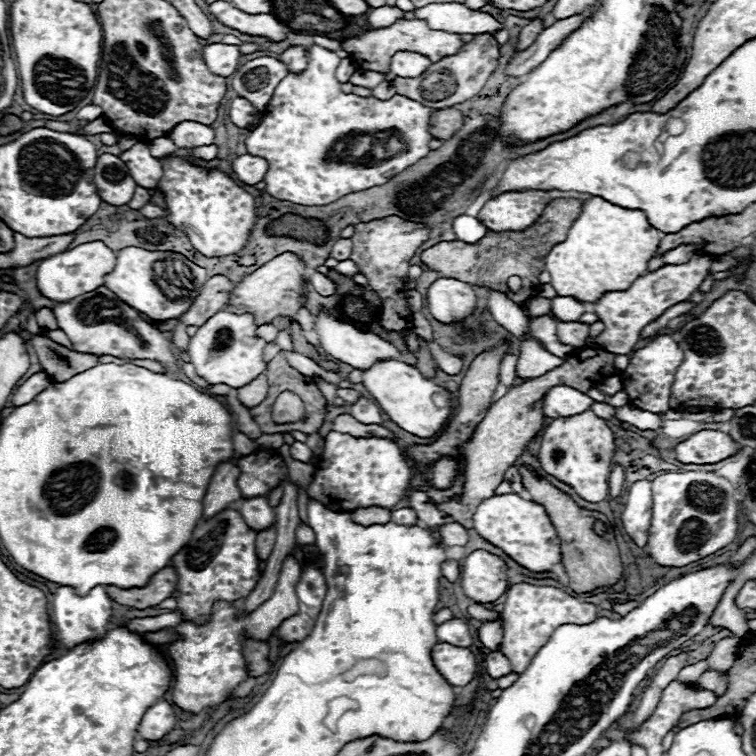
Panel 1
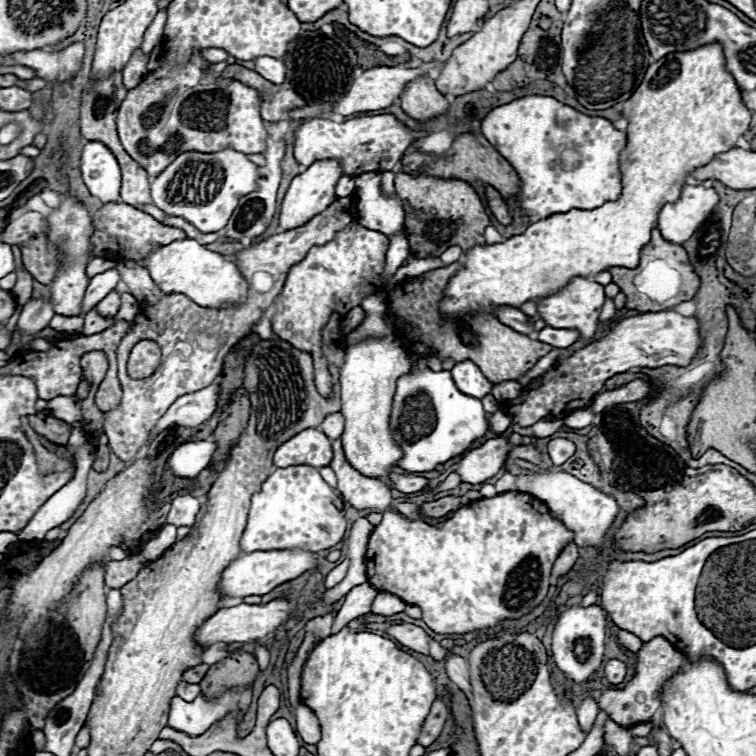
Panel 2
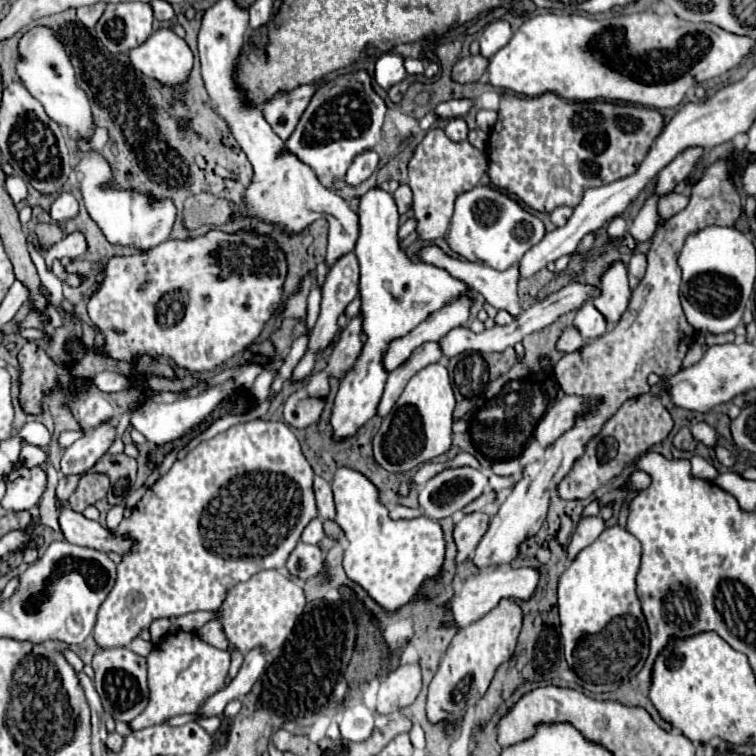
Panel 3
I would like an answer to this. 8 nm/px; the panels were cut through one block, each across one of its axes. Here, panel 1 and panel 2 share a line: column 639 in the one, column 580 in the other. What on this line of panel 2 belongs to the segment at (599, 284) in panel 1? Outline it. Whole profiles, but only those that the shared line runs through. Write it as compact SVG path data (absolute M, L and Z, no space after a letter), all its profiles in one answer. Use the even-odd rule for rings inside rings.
M706 44L706 46L700 46L696 50L690 50L690 52L670 52L666 54L664 58L660 58L658 62L650 64L650 68L646 70L644 74L644 80L642 84L636 88L636 92L624 102L624 108L622 108L622 118L628 120L628 128L626 128L626 146L624 150L620 152L620 174L622 174L622 194L618 200L614 202L606 202L594 210L576 210L572 208L570 212L564 212L564 214L554 214L554 216L548 216L544 220L538 220L534 224L530 224L526 228L524 234L518 234L518 236L510 236L502 242L496 242L496 244L478 244L474 248L470 248L466 254L464 254L464 260L460 260L460 270L448 280L448 286L444 288L442 292L442 300L440 300L440 312L442 312L442 318L446 320L458 320L462 316L468 316L468 314L482 314L482 312L490 312L494 316L494 308L500 308L500 306L512 306L512 308L520 308L522 304L530 302L530 300L538 300L538 298L546 298L546 296L552 296L554 292L560 292L566 284L570 284L570 280L582 276L582 278L594 278L596 274L600 272L606 272L610 268L636 268L638 262L640 262L640 250L650 242L650 232L652 228L656 228L656 222L658 222L658 212L662 210L662 206L666 202L674 202L678 200L682 188L686 186L686 178L692 176L694 168L700 168L702 164L708 164L710 160L714 160L714 156L726 152L726 148L732 148L736 144L736 140L740 136L746 134L748 126L750 126L750 110L742 104L742 96L740 96L740 88L738 84L734 82L734 78L726 72L724 68L724 54L722 54L722 48L720 44Z

